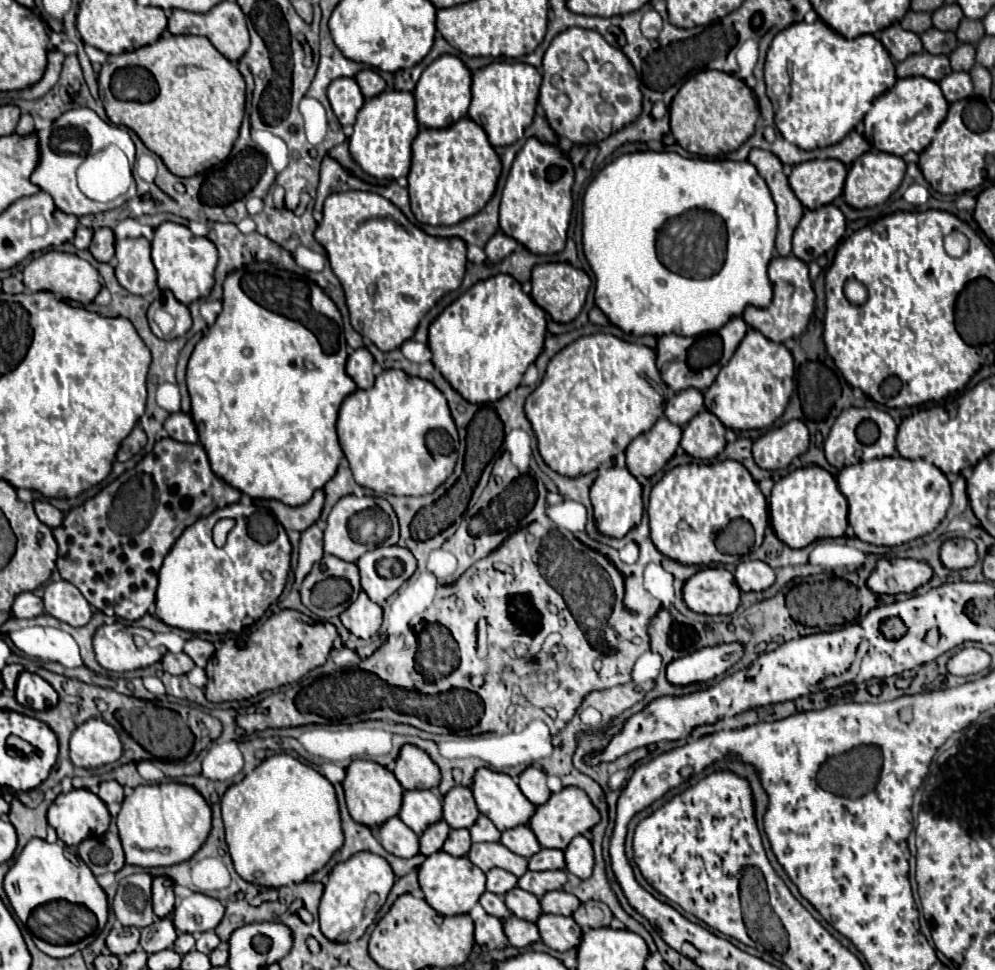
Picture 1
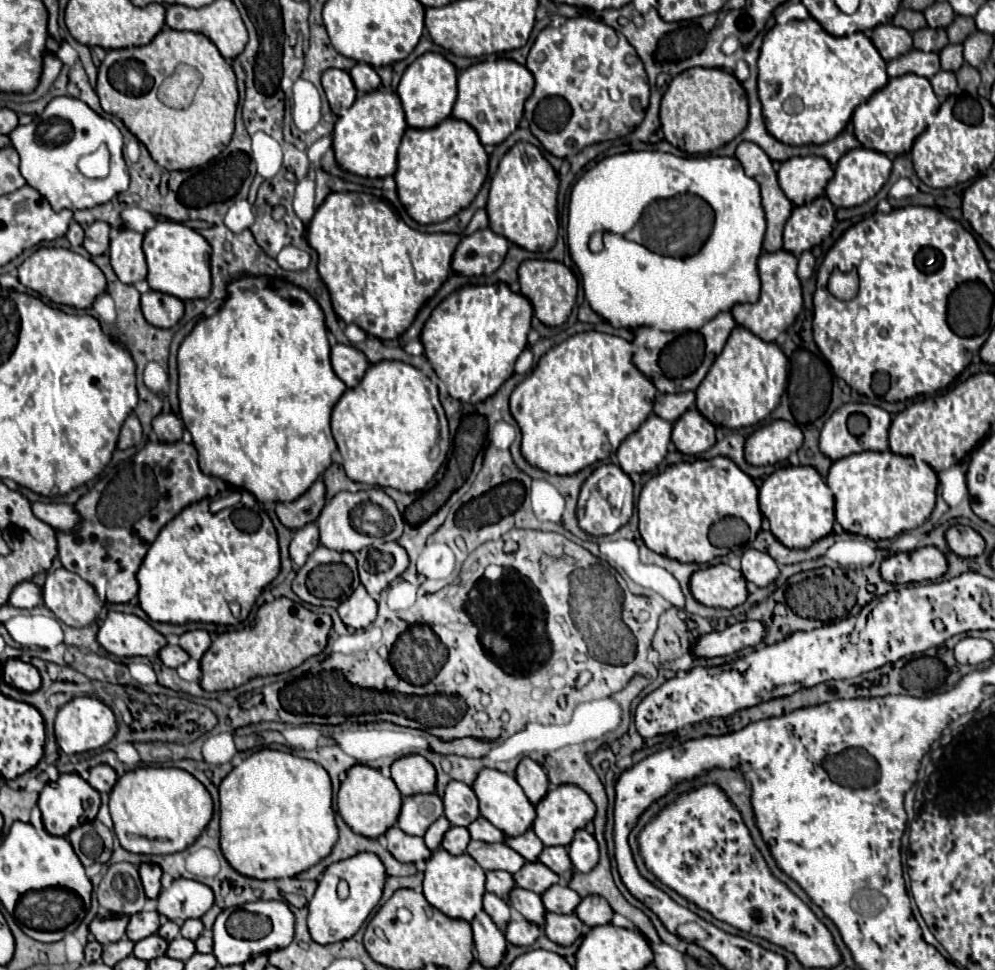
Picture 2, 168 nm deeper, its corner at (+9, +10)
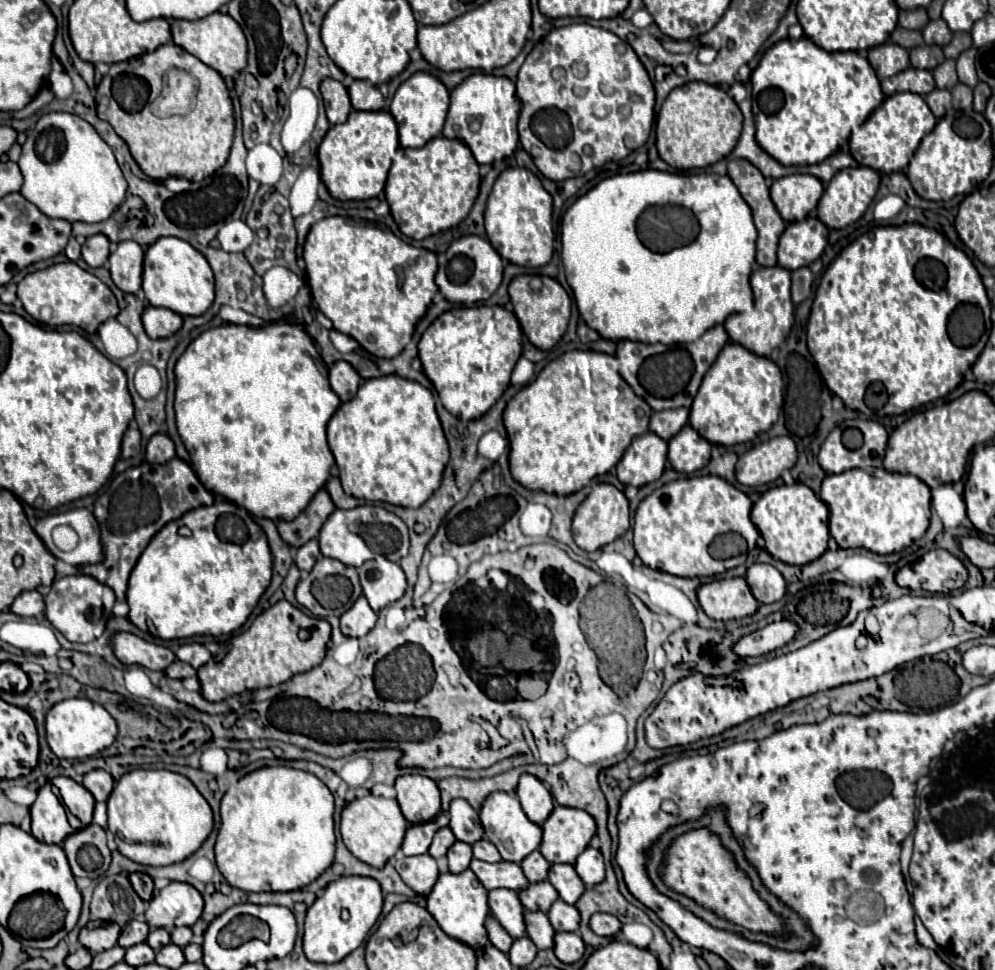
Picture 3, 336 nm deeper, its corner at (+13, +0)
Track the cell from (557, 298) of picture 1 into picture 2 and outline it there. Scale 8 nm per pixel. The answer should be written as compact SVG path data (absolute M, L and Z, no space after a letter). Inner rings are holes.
M525 260L519 266L519 284L521 284L521 294L533 304L535 316L547 326L561 326L571 314L571 308L575 306L579 282L577 276L563 262Z

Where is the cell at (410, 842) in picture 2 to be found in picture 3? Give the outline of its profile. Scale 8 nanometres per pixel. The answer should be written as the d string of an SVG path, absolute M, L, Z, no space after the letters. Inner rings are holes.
M429 854L403 858L403 870L397 870L403 882L415 890L415 894L427 898L433 890L433 884L437 882L439 870L435 860Z

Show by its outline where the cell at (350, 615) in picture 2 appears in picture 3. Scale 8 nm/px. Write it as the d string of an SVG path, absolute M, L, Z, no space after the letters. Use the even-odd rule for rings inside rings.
M359 596L359 600L341 616L341 632L345 636L365 636L373 630L377 622L377 614L369 608L365 596Z

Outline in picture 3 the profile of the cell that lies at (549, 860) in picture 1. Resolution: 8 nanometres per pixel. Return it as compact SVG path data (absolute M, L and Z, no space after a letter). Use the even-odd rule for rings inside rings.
M553 864L549 870L549 882L567 904L575 904L581 898L581 892L585 892L585 884L571 864Z

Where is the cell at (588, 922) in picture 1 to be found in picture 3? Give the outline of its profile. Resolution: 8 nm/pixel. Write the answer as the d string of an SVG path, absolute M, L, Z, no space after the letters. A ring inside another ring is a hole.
M593 914L591 916L591 930L599 936L605 936L605 938L611 938L615 936L619 930L621 930L621 922L617 920L617 916L613 914Z

